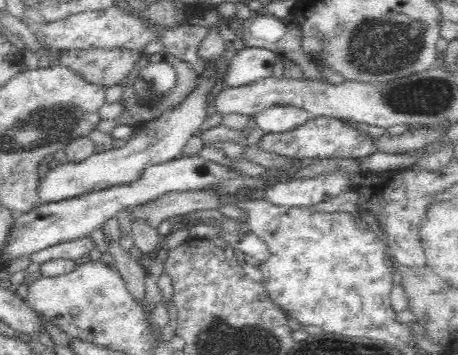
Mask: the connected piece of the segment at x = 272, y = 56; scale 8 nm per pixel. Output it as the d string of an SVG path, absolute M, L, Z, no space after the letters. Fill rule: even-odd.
M240 46L224 77L224 84L234 87L233 85L242 85L270 77L276 61L281 56L281 53L266 47Z

